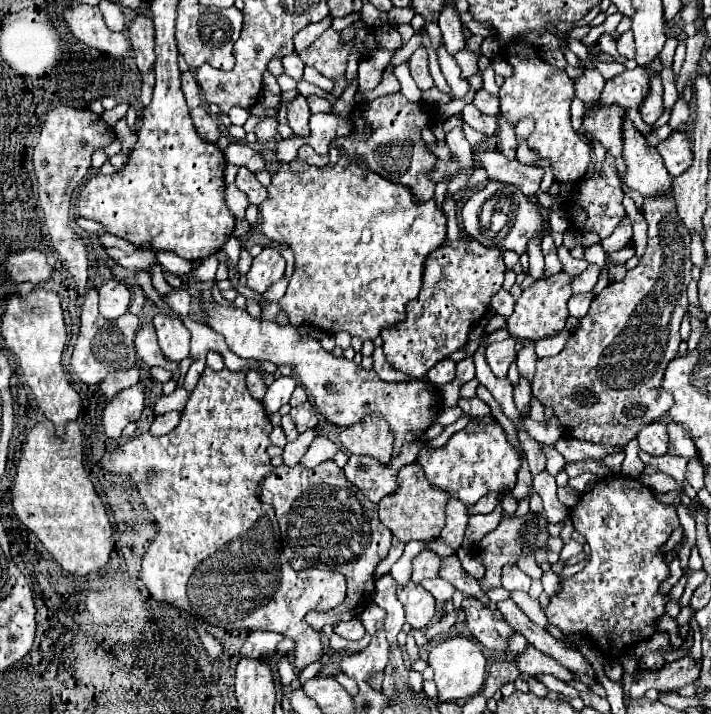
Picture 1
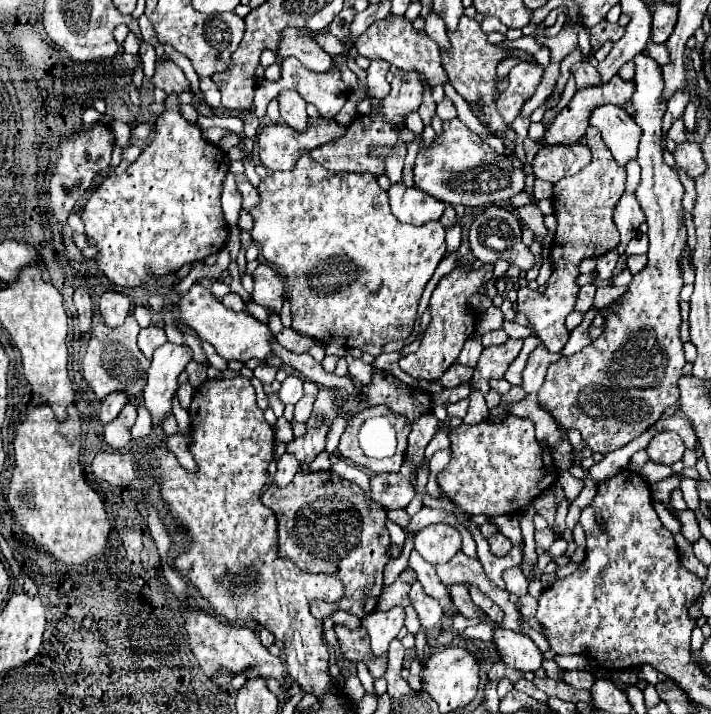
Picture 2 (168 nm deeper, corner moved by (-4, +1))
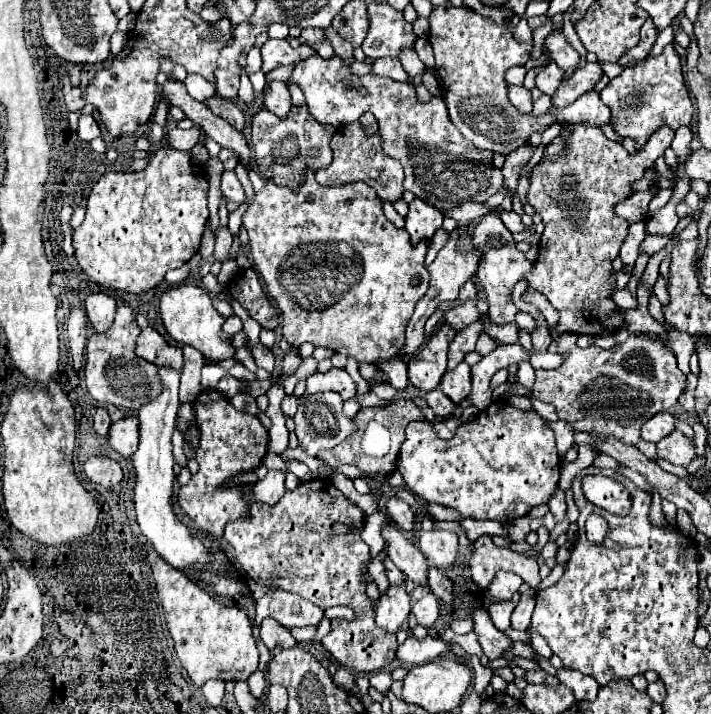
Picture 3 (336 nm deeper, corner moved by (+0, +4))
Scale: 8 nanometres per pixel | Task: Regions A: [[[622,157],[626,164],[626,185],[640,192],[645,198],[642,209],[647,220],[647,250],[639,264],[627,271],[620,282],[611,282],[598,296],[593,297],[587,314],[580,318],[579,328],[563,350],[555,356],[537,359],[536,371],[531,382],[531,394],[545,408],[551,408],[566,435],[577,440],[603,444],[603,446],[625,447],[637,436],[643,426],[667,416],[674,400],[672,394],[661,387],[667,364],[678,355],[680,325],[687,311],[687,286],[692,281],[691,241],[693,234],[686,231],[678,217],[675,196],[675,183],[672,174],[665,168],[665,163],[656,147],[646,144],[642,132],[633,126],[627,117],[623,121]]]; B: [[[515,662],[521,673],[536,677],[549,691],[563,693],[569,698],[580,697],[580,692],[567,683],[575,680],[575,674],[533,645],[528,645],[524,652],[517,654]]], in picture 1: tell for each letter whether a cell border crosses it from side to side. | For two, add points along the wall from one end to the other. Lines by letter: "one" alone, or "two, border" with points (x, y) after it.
A: two, border (673, 196), (659, 197), (645, 198)
B: two, border (536, 677), (539, 674), (546, 673), (563, 679), (566, 682)

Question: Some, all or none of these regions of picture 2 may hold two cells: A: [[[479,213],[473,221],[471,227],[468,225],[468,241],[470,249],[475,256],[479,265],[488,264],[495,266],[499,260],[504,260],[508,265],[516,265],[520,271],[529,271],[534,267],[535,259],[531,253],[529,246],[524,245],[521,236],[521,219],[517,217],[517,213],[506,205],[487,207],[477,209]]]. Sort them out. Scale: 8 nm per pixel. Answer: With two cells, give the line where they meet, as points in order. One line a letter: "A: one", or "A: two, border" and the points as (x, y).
A: one

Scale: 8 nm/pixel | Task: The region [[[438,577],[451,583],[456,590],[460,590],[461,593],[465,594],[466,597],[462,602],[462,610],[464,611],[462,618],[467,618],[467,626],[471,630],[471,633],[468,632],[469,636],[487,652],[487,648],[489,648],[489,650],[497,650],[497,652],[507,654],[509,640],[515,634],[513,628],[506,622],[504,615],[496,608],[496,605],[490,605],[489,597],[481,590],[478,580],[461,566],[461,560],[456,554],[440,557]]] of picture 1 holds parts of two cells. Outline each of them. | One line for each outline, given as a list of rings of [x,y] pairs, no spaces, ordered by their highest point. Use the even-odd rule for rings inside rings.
[[[456,554],[440,557],[438,577],[451,583],[456,590],[460,590],[466,597],[474,597],[485,605],[490,605],[489,597],[479,585],[478,580],[469,574]]]
[[[465,597],[462,602],[462,618],[467,618],[469,636],[481,645],[483,650],[497,650],[507,654],[509,640],[515,634],[496,605],[485,605],[474,597]]]

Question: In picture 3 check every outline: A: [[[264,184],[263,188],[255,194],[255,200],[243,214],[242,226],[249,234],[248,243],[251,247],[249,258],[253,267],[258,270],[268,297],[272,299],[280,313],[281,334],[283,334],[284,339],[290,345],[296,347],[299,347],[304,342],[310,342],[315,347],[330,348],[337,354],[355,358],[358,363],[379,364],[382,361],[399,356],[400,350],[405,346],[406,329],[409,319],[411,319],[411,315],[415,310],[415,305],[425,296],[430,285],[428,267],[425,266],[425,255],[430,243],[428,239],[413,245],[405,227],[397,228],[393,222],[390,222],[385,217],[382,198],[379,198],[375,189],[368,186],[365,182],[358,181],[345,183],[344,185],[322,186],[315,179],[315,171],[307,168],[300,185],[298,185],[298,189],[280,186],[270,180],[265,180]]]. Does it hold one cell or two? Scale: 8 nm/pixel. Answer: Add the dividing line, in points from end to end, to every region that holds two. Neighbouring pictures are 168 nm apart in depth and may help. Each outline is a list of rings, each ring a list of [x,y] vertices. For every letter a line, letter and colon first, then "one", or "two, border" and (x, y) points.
A: one

